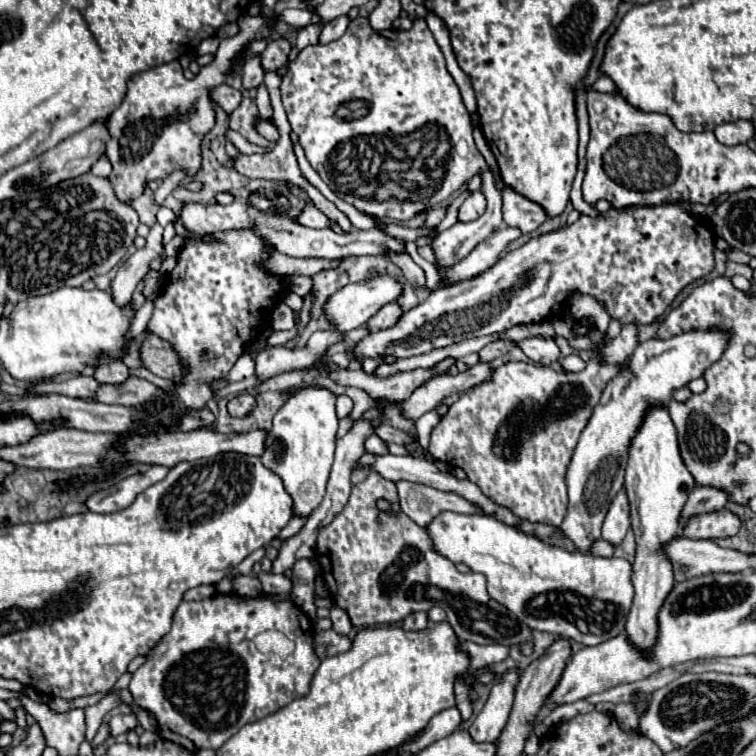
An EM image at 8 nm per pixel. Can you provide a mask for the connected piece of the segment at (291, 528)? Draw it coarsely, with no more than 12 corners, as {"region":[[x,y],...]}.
{"region":[[291,519],[279,533],[277,539],[295,535],[307,519]]}

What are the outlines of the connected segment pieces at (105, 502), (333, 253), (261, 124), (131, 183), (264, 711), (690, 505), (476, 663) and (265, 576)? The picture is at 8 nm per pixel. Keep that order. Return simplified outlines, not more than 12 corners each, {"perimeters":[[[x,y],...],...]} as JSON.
{"perimeters":[[[153,465],[109,489],[89,495],[89,511],[115,513],[129,507],[149,485],[165,479]],[[233,201],[183,207],[185,229],[251,229],[289,257],[405,253],[379,231],[309,229]],[[259,117],[255,129],[267,141],[277,141],[279,131],[271,121]],[[243,15],[193,79],[137,73],[109,115],[119,201],[201,169],[211,89],[277,21]],[[183,601],[129,685],[159,737],[219,749],[307,695],[321,663],[205,641]],[[695,487],[681,509],[679,527],[701,513],[725,507],[729,495],[715,487]],[[463,641],[471,671],[499,663],[509,655],[501,645]],[[259,573],[269,595],[287,595],[293,583],[285,575]]]}

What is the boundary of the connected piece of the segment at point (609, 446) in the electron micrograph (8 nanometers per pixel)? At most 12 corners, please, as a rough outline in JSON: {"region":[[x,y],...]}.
{"region":[[727,335],[647,339],[615,375],[565,473],[561,531],[601,537],[649,403],[703,377]]}

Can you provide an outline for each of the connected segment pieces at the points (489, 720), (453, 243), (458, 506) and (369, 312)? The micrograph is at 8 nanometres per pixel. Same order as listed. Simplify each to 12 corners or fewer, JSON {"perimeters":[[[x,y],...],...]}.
{"perimeters":[[[507,671],[469,727],[493,743],[507,725],[519,673]],[[489,171],[481,191],[487,211],[455,223],[431,245],[435,259],[453,263],[503,223],[501,193]],[[397,481],[403,513],[421,527],[441,511],[479,513],[459,495]],[[377,275],[333,293],[325,319],[341,333],[397,301],[395,277]]]}

